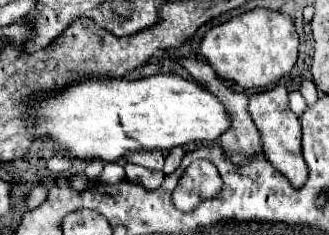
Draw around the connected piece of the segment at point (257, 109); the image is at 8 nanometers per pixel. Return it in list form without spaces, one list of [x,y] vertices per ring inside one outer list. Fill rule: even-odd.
[[[276,86],[266,92],[258,92],[250,96],[248,112],[254,118],[254,124],[258,126],[258,132],[262,134],[262,144],[264,144],[264,154],[272,162],[278,172],[282,172],[292,186],[302,186],[308,178],[308,168],[302,158],[302,144],[300,144],[300,120],[298,116],[290,110],[288,104],[288,90],[284,86]]]

